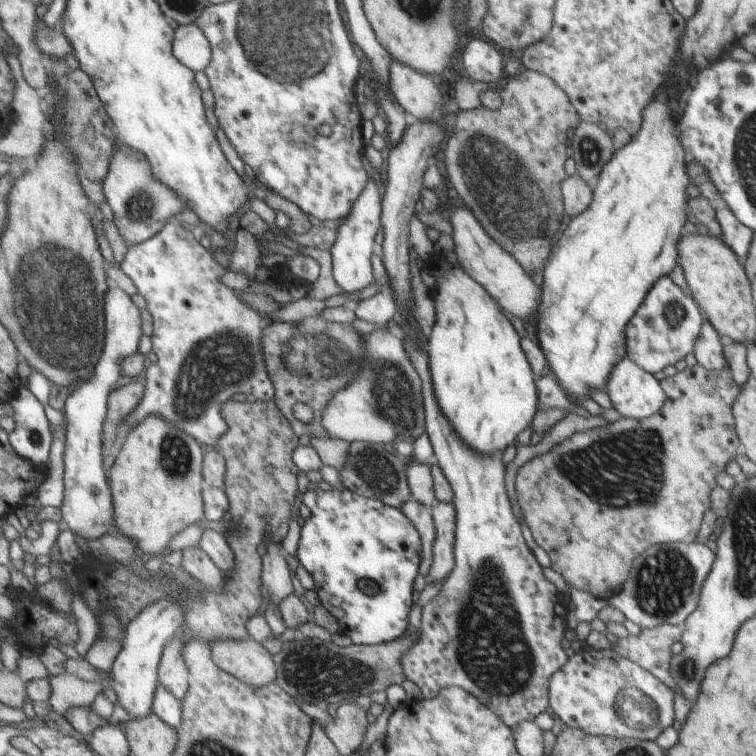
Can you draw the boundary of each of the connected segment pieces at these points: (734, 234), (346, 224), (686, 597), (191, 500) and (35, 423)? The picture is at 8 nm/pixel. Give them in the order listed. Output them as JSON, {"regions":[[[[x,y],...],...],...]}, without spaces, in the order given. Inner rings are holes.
{"regions":[[[[727,206],[717,208],[714,213],[717,224],[721,227],[723,242],[726,242],[735,254],[740,254],[740,257],[744,258],[752,239],[752,230],[739,222]]],[[[375,178],[370,180],[370,184],[365,186],[365,190],[355,200],[350,213],[343,217],[343,220],[336,228],[336,239],[334,246],[330,250],[332,260],[332,275],[333,278],[342,289],[342,293],[353,292],[353,290],[361,290],[369,284],[373,284],[373,274],[371,274],[371,266],[369,266],[369,254],[373,252],[373,238],[379,230],[379,198],[381,192],[375,184]]],[[[695,543],[651,545],[630,566],[627,582],[610,599],[608,606],[636,624],[640,629],[671,623],[681,625],[697,608],[702,585],[712,568],[713,552]]],[[[158,415],[148,416],[141,424],[129,430],[119,456],[109,470],[110,485],[116,506],[116,526],[120,534],[136,541],[142,551],[139,560],[160,556],[169,540],[189,525],[204,520],[201,510],[201,448],[199,443]]],[[[23,388],[9,403],[15,409],[13,420],[16,427],[11,431],[9,442],[17,455],[43,465],[51,454],[53,434],[43,404],[27,388]]]]}

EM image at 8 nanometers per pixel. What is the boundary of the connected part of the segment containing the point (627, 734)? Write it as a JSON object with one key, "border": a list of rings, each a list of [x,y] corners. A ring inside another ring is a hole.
{"border":[[[587,646],[587,648],[579,651],[571,656],[567,664],[553,674],[550,678],[549,686],[550,707],[553,711],[553,717],[558,722],[563,722],[565,726],[574,729],[581,729],[587,734],[609,737],[613,739],[633,739],[641,737],[643,740],[652,740],[659,738],[659,734],[663,734],[663,730],[671,725],[674,718],[674,691],[660,679],[656,679],[650,671],[646,671],[639,663],[633,662],[630,658],[617,654],[613,649],[598,649],[595,646]]]}

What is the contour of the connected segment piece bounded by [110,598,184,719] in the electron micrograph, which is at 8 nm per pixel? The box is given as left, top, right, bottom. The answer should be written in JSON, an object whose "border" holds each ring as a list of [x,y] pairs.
{"border":[[[162,598],[148,604],[128,624],[126,641],[113,665],[110,680],[111,687],[117,694],[117,701],[128,715],[132,715],[131,719],[146,717],[153,713],[159,661],[162,653],[165,652],[166,642],[183,624],[184,612],[180,602],[170,598]]]}

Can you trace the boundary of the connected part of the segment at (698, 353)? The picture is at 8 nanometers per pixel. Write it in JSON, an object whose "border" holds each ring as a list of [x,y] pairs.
{"border":[[[707,319],[701,324],[701,333],[694,342],[692,353],[696,364],[708,371],[720,372],[727,369],[728,364],[722,353],[721,337]]]}

